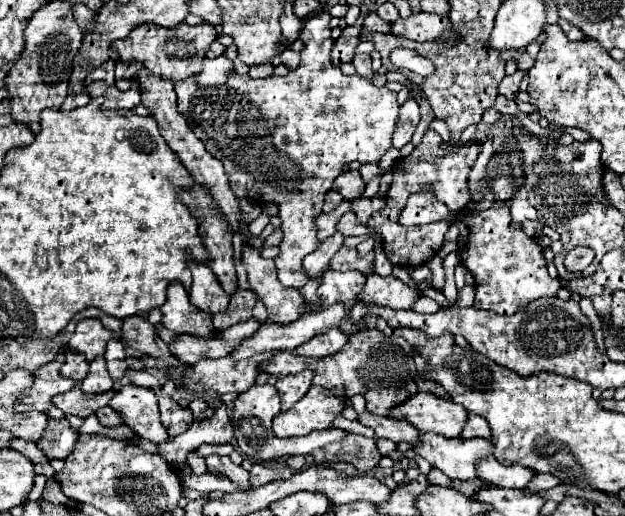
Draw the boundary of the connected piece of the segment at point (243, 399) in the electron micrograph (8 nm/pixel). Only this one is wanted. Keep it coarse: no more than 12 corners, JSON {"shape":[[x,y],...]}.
{"shape":[[274,385],[238,395],[232,425],[238,451],[252,461],[308,455],[344,439],[342,429],[278,439]]}

